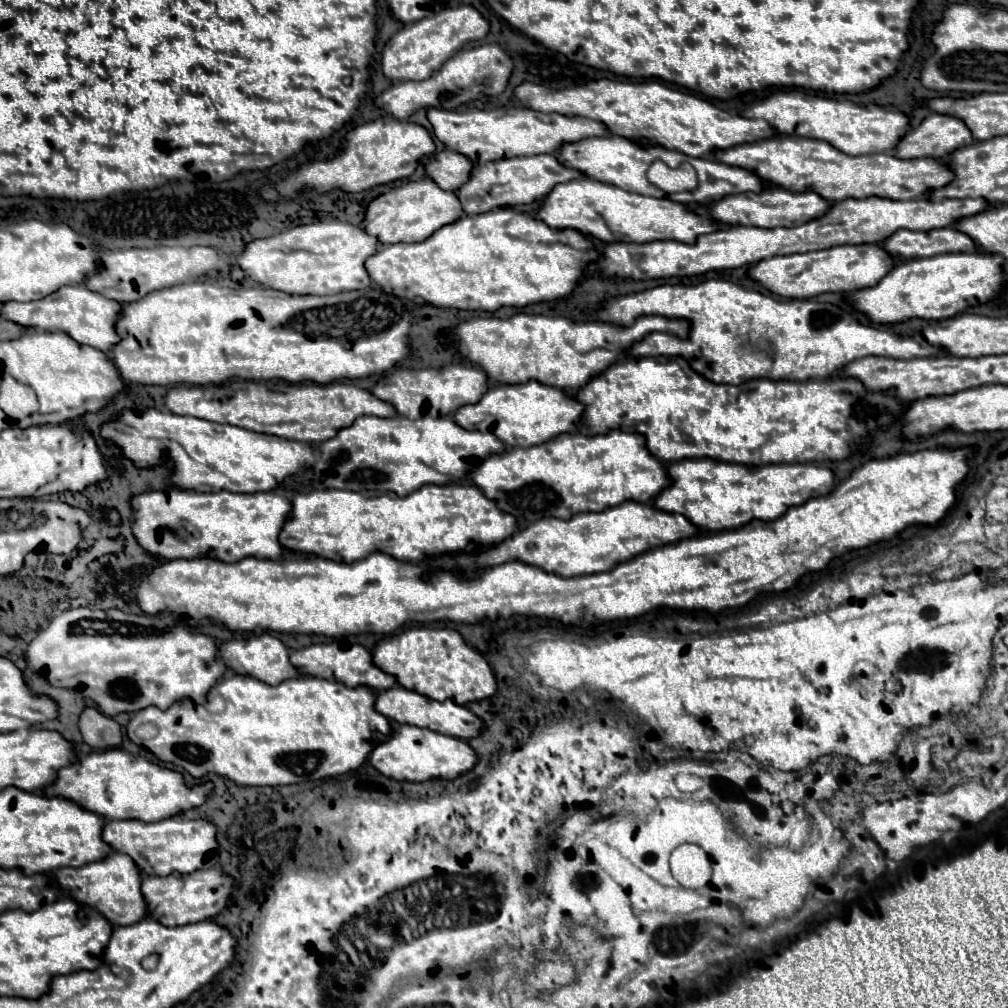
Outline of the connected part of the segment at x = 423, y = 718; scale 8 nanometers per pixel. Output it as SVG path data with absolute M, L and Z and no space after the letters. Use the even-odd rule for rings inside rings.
M395 686L391 690L379 692L375 708L377 708L379 714L387 716L389 720L393 720L397 724L413 724L413 726L419 726L419 728L429 728L429 730L435 730L435 732L441 732L441 734L457 736L457 738L463 738L463 740L479 736L481 728L483 728L483 720L479 716L475 716L469 708L459 706L453 700L435 702L435 700L431 700L427 696L421 696L413 690L407 690L403 686Z

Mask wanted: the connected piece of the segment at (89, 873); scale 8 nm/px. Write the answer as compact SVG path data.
M113 852L105 860L91 862L81 868L59 868L55 872L55 878L59 878L59 886L65 892L71 892L71 896L81 906L95 908L115 926L135 924L147 916L147 902L143 900L143 894L141 894L143 874L127 854Z

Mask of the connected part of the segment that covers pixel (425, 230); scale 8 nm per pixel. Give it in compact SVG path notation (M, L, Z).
M431 178L423 180L411 180L405 182L391 192L375 198L365 214L365 230L379 238L383 244L397 244L397 242L423 242L439 228L453 224L459 220L459 216L465 216L461 202L455 192L441 190Z

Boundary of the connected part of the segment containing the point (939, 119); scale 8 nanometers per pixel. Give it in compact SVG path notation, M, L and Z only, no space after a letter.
M931 112L917 128L909 130L895 148L899 158L945 158L951 152L973 144L975 138L967 124L949 114Z

